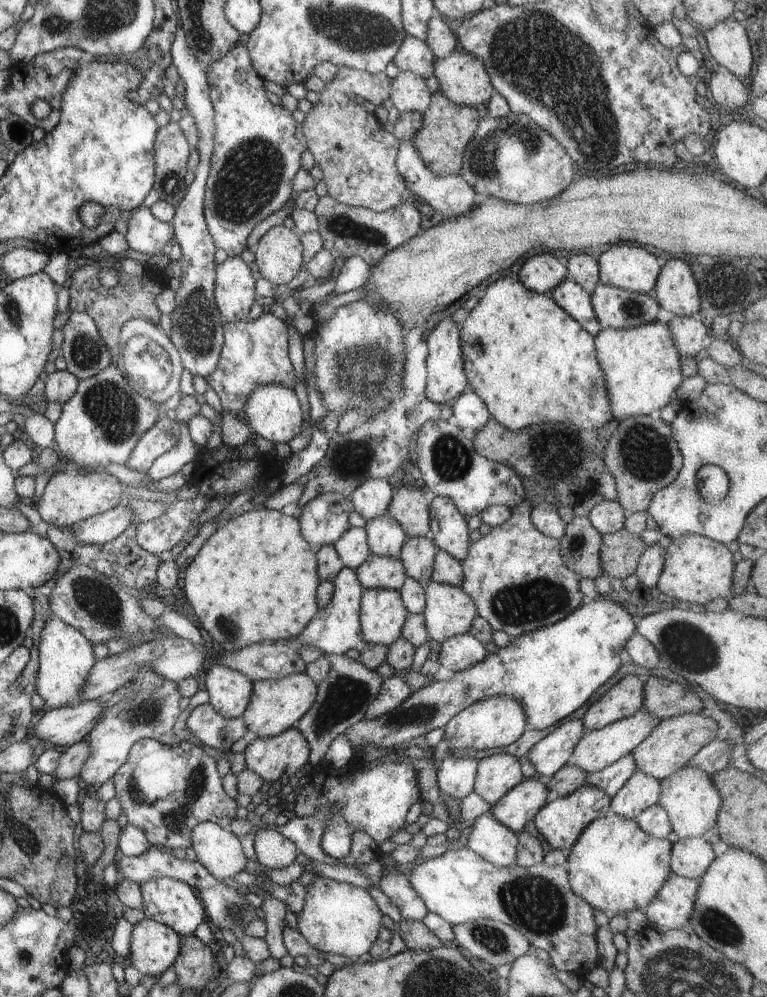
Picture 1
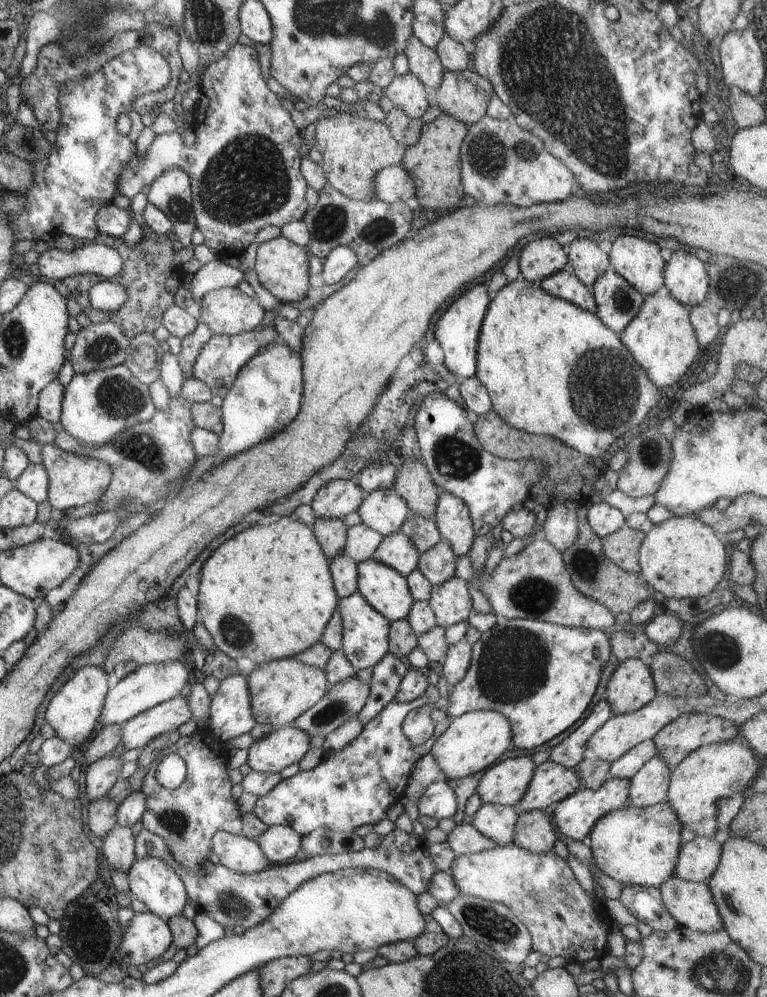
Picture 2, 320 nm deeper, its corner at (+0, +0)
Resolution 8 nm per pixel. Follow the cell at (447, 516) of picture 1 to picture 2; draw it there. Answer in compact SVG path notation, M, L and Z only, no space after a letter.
M446 491L439 496L433 521L446 539L454 554L460 558L468 555L475 539L475 528L469 508L461 498Z

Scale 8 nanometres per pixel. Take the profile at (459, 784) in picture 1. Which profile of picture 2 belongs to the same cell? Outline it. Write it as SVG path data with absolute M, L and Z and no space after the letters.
M432 783L418 801L419 814L430 818L452 818L457 811L455 792L446 783Z

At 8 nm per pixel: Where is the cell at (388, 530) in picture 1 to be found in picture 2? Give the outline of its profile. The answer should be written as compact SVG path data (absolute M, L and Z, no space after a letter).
M392 486L368 493L358 507L357 513L362 523L377 530L385 537L398 532L412 512L407 502Z

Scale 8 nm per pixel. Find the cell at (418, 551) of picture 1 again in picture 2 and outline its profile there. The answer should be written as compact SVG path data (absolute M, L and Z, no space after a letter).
M411 513L408 520L404 521L400 531L404 533L419 550L419 554L430 550L441 541L441 534L433 519Z

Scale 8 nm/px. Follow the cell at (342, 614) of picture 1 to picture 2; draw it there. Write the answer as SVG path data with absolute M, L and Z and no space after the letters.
M358 592L339 600L337 609L343 622L343 639L341 650L344 651L350 664L357 670L372 668L389 653L389 626L391 622Z

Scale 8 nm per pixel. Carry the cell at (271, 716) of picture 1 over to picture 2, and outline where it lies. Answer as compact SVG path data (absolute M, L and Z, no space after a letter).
M294 657L271 660L256 665L252 672L246 676L246 680L250 693L251 709L255 719L258 723L272 724L275 728L292 724L295 718L298 718L303 712L312 708L316 702L322 700L322 697L331 687L327 681L325 669L304 664Z

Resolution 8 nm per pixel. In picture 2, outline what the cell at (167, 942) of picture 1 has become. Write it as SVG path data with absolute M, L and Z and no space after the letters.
M148 911L135 913L119 944L124 966L142 966L160 958L172 946L173 934L166 919Z

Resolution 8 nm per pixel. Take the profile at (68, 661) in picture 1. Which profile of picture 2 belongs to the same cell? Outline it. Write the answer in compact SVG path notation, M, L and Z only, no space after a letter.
M84 665L77 672L74 672L74 676L54 695L47 706L45 722L52 726L55 736L60 740L68 742L70 746L83 748L92 738L90 734L98 726L108 691L108 675L104 668Z

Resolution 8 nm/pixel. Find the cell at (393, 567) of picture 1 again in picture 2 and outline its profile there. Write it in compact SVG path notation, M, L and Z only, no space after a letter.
M398 530L383 537L373 559L395 568L402 576L408 576L417 568L419 550L408 536Z

